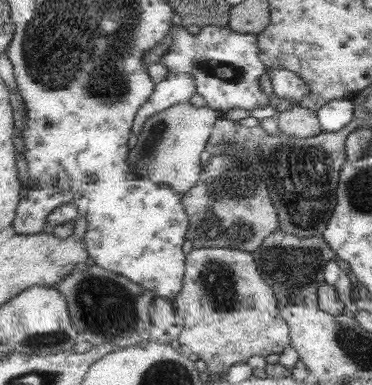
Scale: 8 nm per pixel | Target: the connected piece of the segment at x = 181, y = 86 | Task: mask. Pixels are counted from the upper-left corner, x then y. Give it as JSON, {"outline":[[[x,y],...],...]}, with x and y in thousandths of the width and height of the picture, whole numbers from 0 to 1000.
{"outline":[[[457,190],[441,210],[417,221],[414,242],[368,294],[360,345],[374,356],[376,330],[387,332],[392,314],[414,306],[422,294],[511,262],[522,247],[527,247],[527,208],[508,190]]]}

